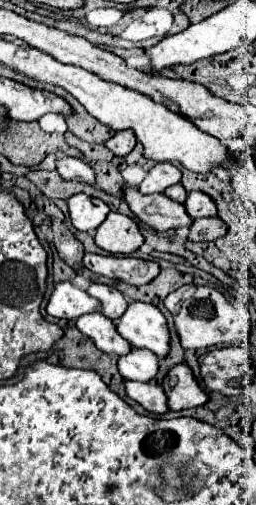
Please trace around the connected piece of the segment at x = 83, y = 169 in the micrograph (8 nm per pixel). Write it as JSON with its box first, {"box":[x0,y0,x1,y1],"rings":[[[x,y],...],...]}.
{"box":[57,157,95,185],"rings":[[[75,157],[57,159],[57,171],[65,179],[73,179],[73,181],[83,181],[87,185],[95,185],[95,171],[81,159],[75,159]]]}

